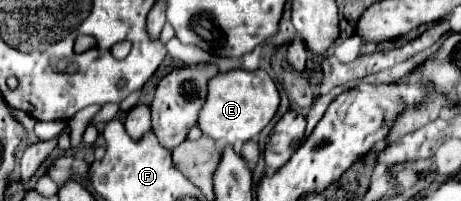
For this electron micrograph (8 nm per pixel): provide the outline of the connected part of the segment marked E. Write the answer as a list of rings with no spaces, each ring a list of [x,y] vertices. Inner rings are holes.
[[[230,70],[226,74],[218,74],[208,82],[208,100],[200,110],[198,126],[200,130],[226,144],[248,142],[254,140],[274,118],[280,106],[280,94],[272,78],[264,70],[246,72],[246,70]]]

